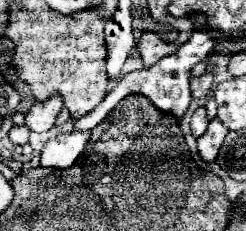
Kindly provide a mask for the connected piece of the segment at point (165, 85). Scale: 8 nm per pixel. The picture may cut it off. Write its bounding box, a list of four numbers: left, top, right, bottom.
[72,30,214,130]

